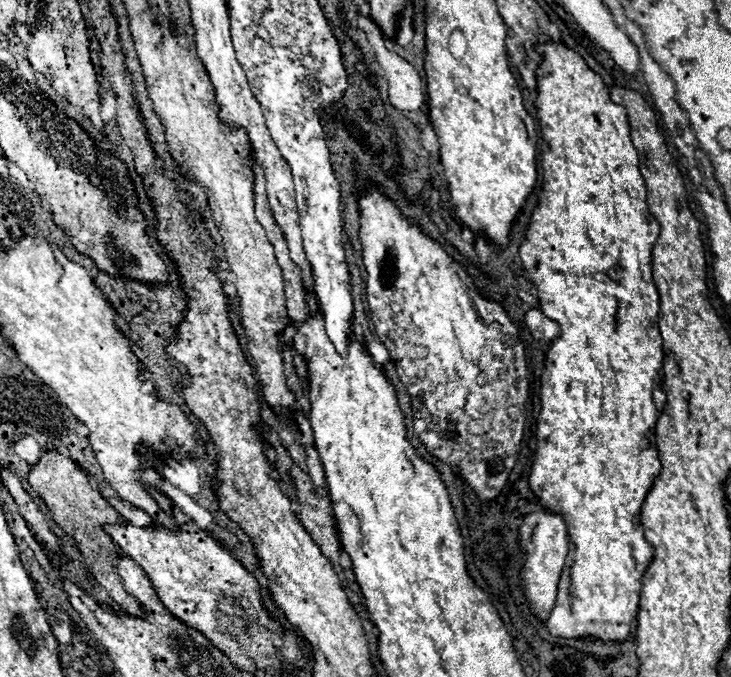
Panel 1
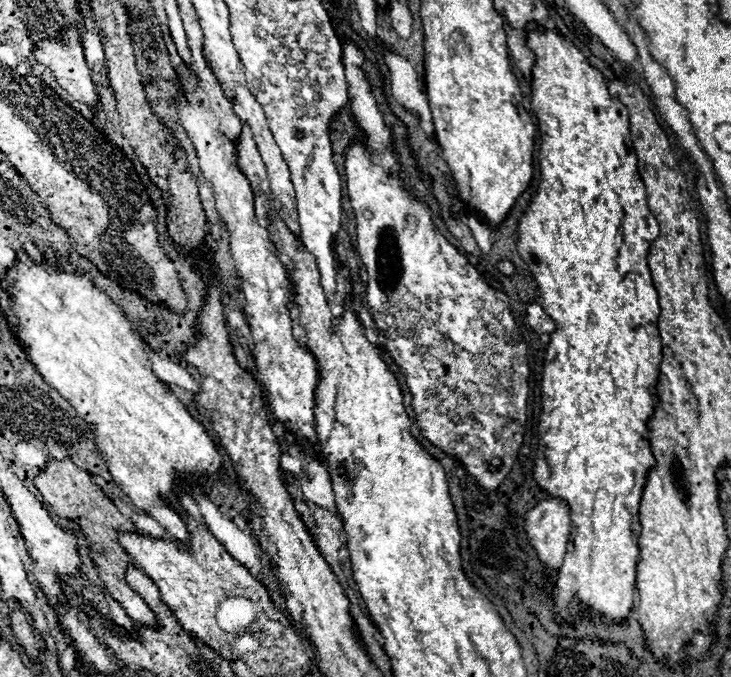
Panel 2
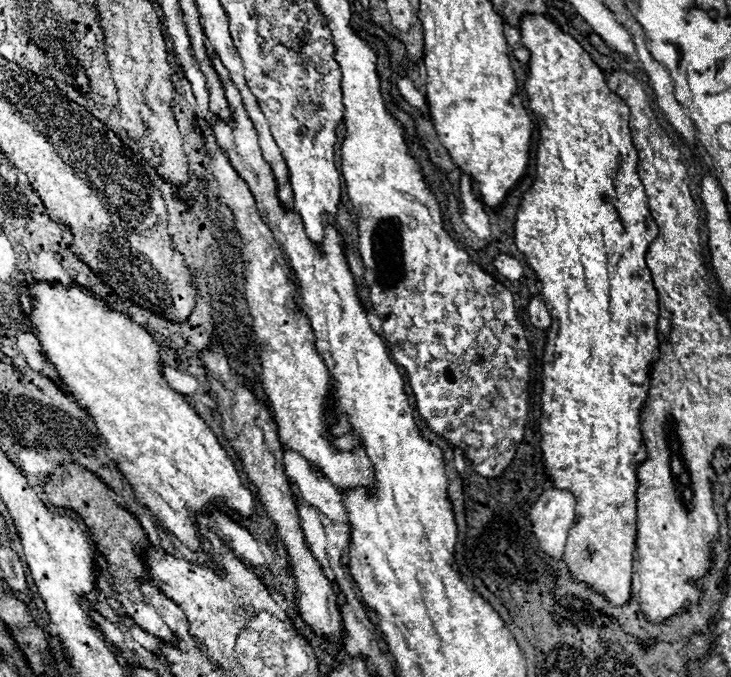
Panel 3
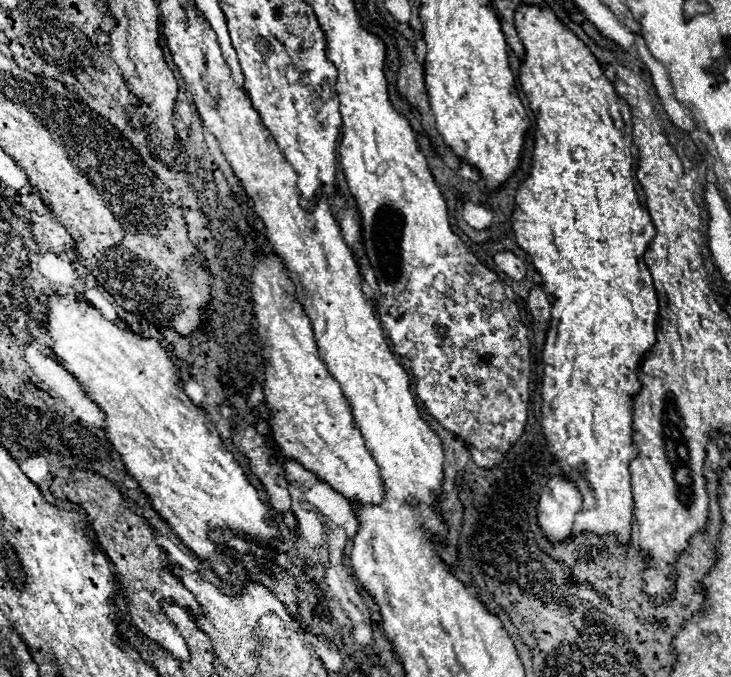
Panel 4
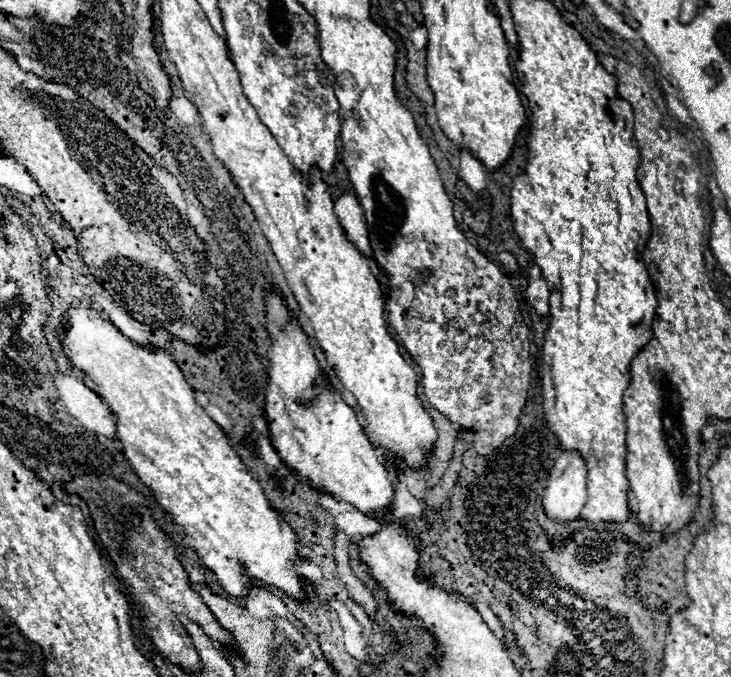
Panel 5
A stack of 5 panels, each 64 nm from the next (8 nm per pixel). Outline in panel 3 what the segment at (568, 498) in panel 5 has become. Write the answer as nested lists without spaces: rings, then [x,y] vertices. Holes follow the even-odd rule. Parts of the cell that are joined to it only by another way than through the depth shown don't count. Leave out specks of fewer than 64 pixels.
[[[548,486],[530,510],[532,532],[538,540],[538,546],[546,556],[554,560],[564,556],[568,530],[574,522],[574,506],[576,500],[570,492]]]

